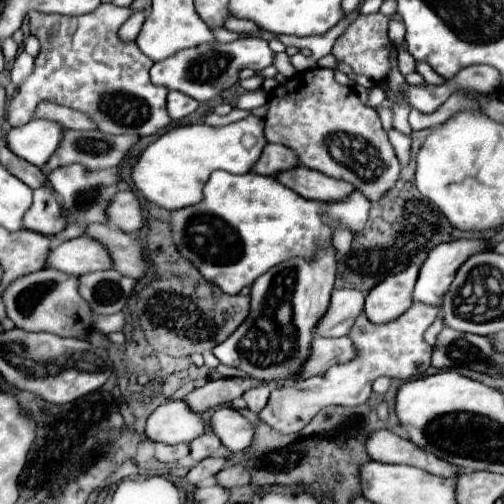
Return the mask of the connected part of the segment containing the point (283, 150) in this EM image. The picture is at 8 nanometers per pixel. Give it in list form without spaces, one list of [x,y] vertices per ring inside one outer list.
[[[267,143],[263,147],[261,157],[257,159],[257,163],[253,165],[251,173],[257,175],[275,175],[281,169],[291,169],[299,165],[295,153],[283,145],[275,145],[275,143]]]

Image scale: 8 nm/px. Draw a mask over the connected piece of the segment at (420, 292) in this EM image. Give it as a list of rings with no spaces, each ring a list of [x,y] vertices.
[[[459,239],[437,245],[429,253],[427,261],[421,265],[413,289],[413,301],[431,307],[441,307],[447,287],[451,287],[451,281],[459,265],[479,251],[483,251],[483,243],[473,239]]]

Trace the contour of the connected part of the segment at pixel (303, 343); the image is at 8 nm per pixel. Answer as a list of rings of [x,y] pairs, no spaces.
[[[321,251],[313,263],[303,259],[289,259],[271,267],[263,277],[255,279],[249,291],[251,311],[235,333],[213,349],[213,355],[229,367],[245,371],[247,377],[283,387],[289,381],[299,381],[299,369],[311,355],[311,341],[315,325],[327,313],[335,285],[335,251]]]

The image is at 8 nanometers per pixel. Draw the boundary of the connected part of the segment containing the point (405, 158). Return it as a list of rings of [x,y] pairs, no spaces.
[[[391,129],[389,131],[389,141],[391,141],[391,145],[393,145],[395,153],[397,153],[397,159],[399,159],[401,167],[407,167],[409,165],[409,153],[411,153],[411,137]]]

